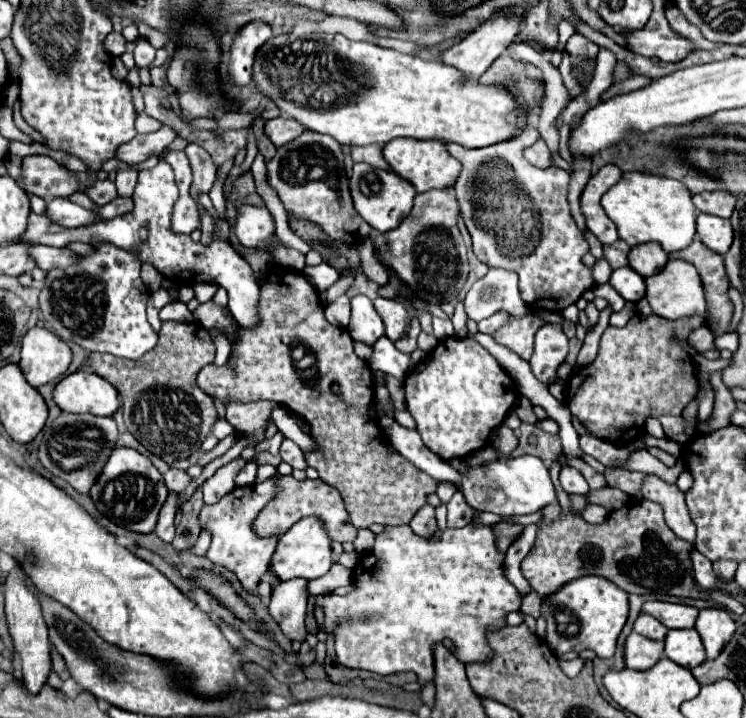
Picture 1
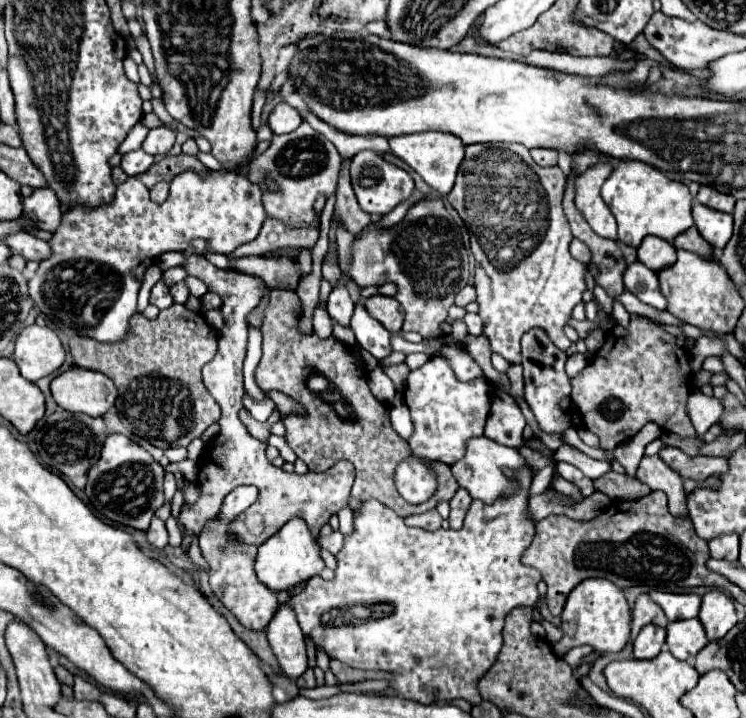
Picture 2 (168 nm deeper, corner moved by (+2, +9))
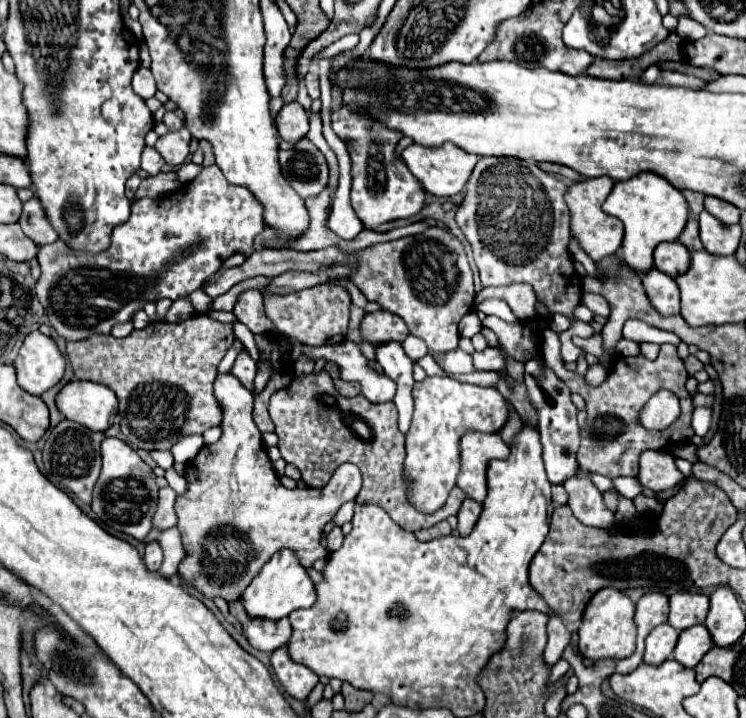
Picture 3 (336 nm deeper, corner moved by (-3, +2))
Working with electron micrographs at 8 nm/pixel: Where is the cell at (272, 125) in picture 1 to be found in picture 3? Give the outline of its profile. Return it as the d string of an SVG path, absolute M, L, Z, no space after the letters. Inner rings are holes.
M293 101L293 103L287 103L281 107L275 125L277 125L277 131L283 141L297 143L309 131L309 115L297 101Z

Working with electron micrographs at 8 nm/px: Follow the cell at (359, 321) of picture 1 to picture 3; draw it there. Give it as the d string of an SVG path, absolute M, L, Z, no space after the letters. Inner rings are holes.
M387 341L375 345L375 359L383 367L385 375L389 375L397 383L397 395L393 403L397 405L399 411L399 431L405 435L411 425L411 415L413 415L413 361L405 355L401 343L397 341Z

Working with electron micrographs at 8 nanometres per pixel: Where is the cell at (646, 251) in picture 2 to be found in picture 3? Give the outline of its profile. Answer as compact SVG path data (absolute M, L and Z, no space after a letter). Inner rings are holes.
M679 241L659 243L653 257L655 257L655 267L671 277L677 277L689 269L689 253Z

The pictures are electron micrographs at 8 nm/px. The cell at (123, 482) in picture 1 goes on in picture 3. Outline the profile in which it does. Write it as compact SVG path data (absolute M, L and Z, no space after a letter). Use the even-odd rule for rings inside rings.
M117 437L103 439L101 457L103 467L93 489L91 509L99 517L99 521L103 521L107 527L143 541L151 531L153 515L157 511L157 499L159 499L157 477L153 469L137 455L137 451Z

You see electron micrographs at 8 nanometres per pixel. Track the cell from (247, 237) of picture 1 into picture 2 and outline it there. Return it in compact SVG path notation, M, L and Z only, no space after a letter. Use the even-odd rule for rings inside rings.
M220 168L208 170L208 174L182 172L170 182L170 194L162 204L150 200L148 188L138 178L128 178L118 186L112 204L96 210L76 206L70 212L64 212L62 224L48 240L52 254L48 260L40 262L40 268L30 280L30 296L40 312L58 326L58 330L66 328L72 334L88 336L98 342L118 342L128 334L128 322L136 314L136 300L144 272L158 256L166 252L186 252L188 248L194 248L200 256L206 256L206 252L230 254L240 244L254 240L264 220L266 212L262 206L262 190L244 174L234 170Z

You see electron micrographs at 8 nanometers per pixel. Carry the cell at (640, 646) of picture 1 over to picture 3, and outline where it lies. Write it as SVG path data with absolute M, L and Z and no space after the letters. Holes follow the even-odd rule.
M667 623L655 627L645 639L643 661L647 665L661 665L673 653L673 647L677 643L677 635L679 635L679 631Z

